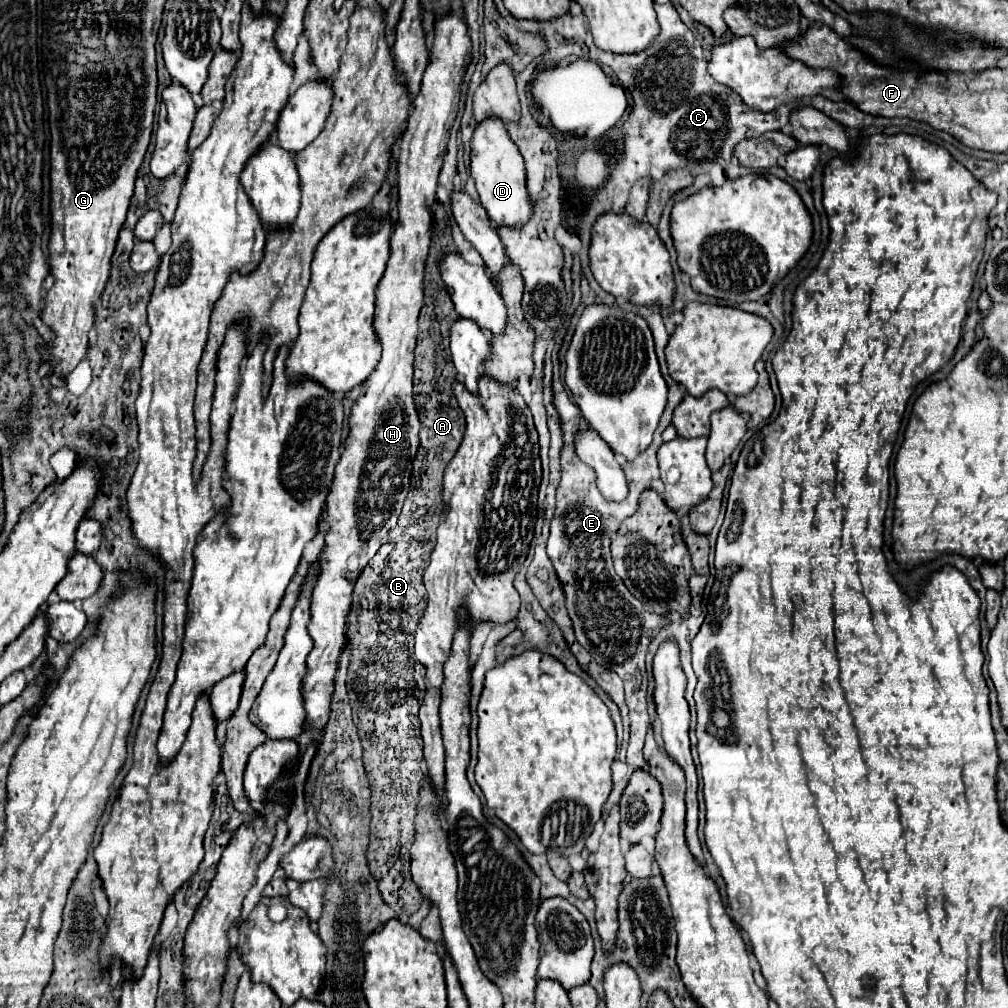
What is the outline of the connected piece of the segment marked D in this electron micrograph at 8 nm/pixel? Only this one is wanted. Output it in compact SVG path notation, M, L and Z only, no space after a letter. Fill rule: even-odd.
M487 118L485 124L481 122L477 126L471 140L469 174L475 180L481 206L487 210L489 218L497 226L523 228L529 222L529 214L535 212L535 204L527 190L525 162L521 152L517 152L517 146L511 142L505 124L499 118Z

